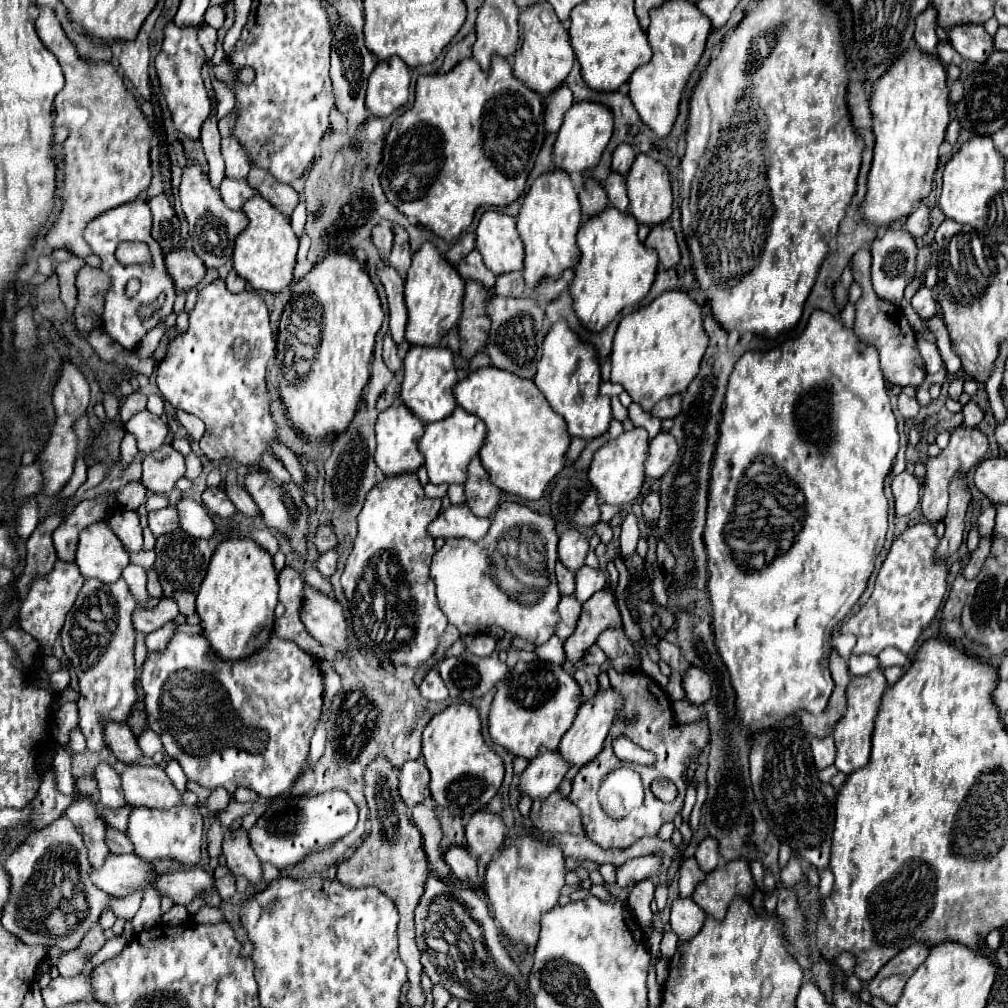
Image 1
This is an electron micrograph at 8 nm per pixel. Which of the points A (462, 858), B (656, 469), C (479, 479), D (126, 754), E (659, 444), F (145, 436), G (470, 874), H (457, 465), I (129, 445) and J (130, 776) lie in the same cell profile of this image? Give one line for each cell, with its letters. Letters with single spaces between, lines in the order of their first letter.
A G
B E
C
D
F
H
I
J

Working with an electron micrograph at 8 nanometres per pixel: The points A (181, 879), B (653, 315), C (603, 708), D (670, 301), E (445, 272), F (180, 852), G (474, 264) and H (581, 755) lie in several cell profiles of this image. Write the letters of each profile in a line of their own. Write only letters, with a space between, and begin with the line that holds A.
A
B D
C H
E
F
G

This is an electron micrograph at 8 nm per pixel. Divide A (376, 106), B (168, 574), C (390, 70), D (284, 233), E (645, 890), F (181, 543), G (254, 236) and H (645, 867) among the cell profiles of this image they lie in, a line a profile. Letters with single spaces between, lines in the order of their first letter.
A C
B F
D G
E
H

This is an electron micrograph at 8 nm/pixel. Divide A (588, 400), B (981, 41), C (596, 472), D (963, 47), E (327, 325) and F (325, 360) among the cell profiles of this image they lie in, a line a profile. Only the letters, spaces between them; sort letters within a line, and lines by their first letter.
A
B D
C
E F

